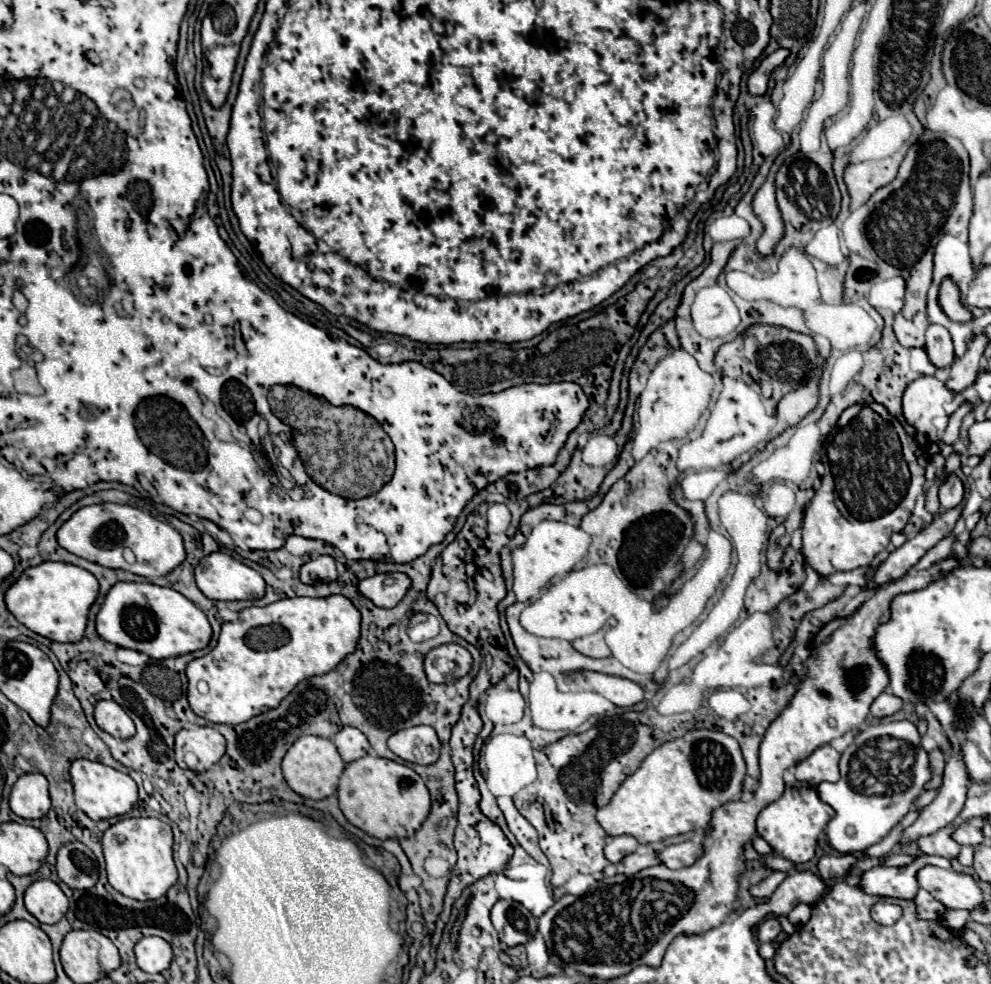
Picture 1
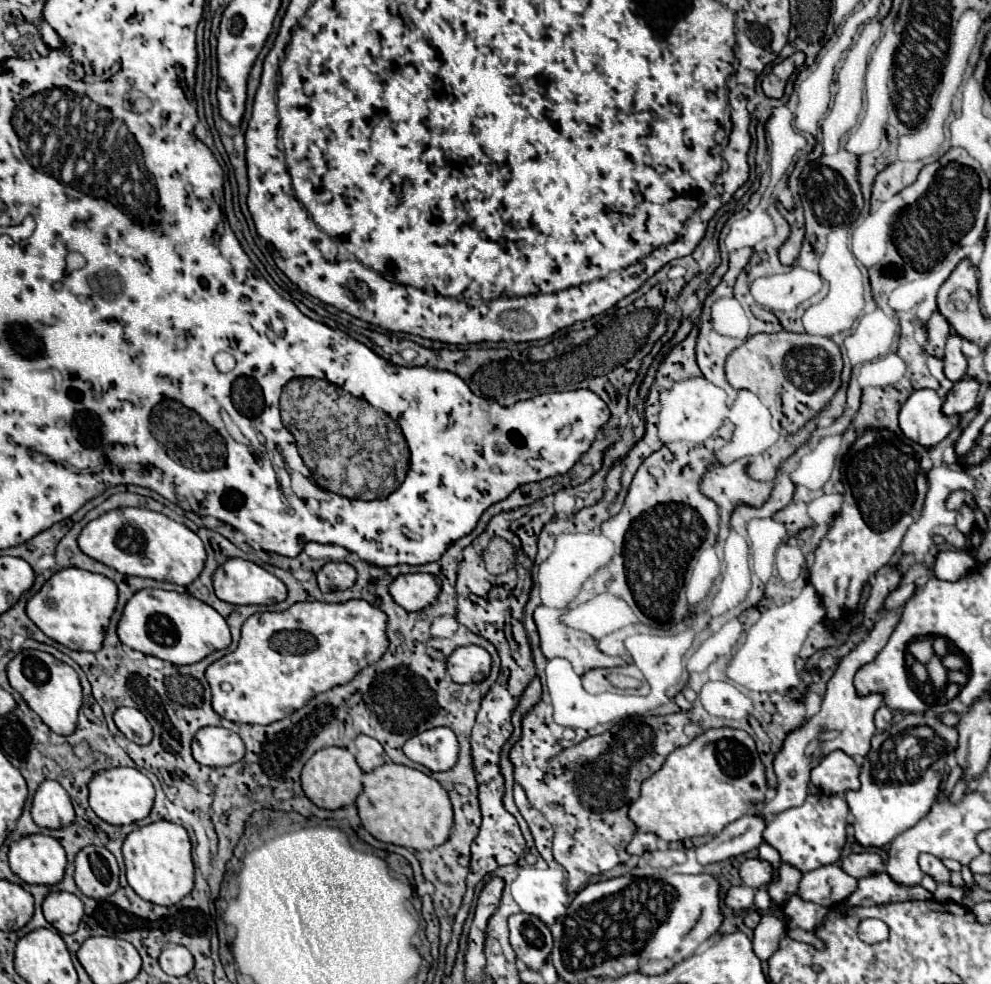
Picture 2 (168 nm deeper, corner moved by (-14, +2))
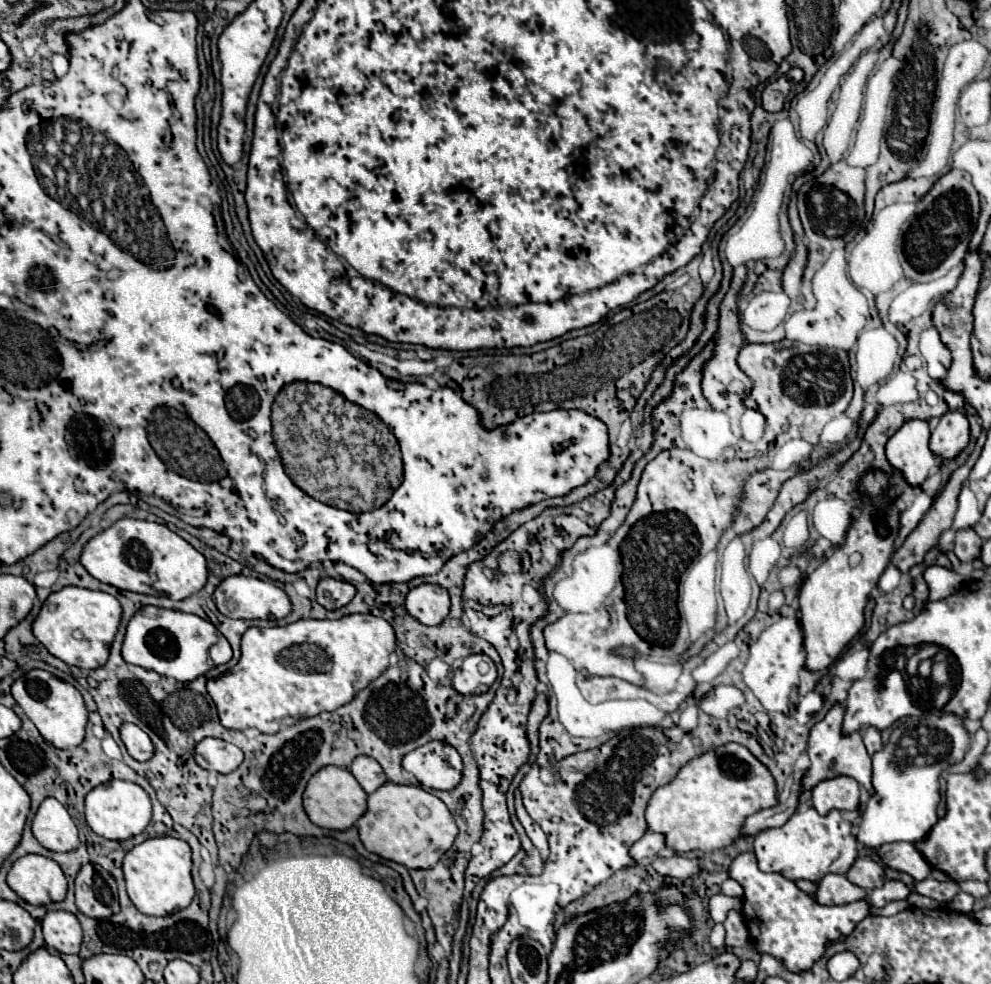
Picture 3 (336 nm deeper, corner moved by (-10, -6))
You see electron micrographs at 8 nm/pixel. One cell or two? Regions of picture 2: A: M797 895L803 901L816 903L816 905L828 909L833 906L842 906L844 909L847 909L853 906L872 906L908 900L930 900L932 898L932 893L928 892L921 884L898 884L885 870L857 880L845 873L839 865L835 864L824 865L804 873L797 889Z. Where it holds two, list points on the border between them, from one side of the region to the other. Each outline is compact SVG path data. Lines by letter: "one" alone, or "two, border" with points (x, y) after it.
A: two, border (859, 880), (854, 890), (842, 902), (842, 905)

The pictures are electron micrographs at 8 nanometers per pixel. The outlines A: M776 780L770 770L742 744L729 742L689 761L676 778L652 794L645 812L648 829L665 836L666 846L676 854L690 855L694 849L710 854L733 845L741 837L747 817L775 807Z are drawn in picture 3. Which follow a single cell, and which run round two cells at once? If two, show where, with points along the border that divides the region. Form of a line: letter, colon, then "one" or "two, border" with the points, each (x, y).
A: one

